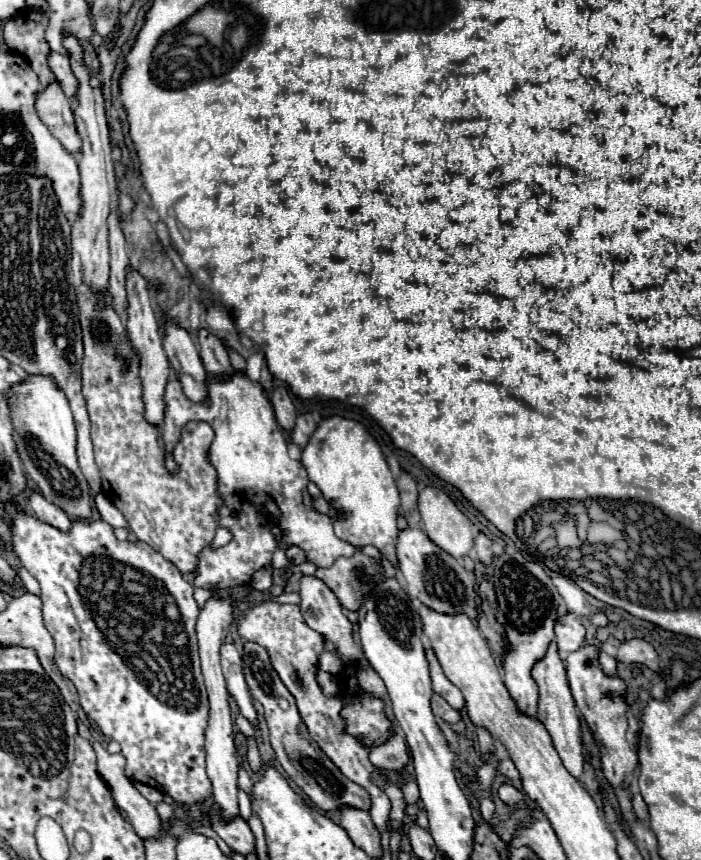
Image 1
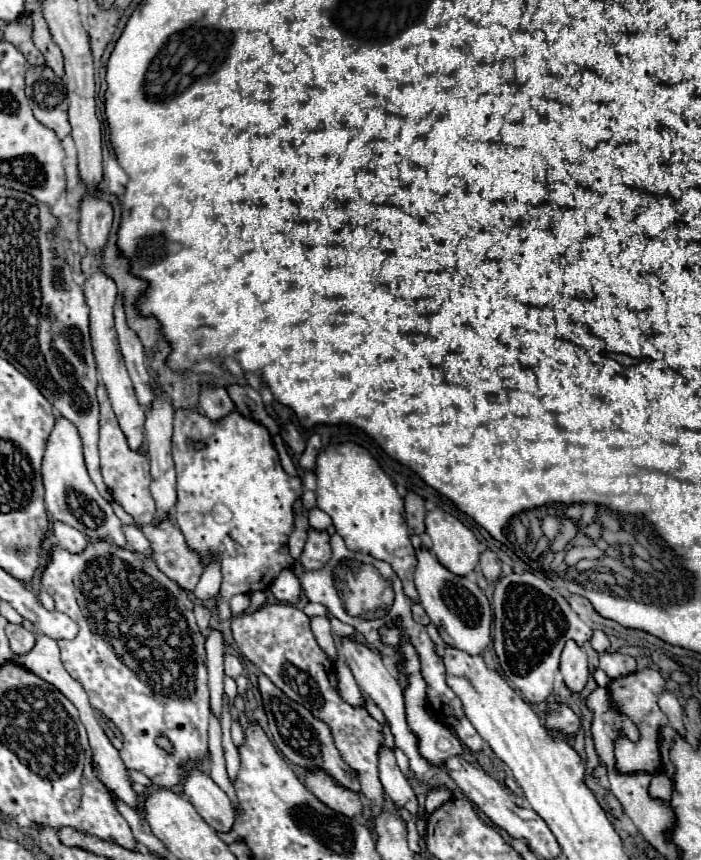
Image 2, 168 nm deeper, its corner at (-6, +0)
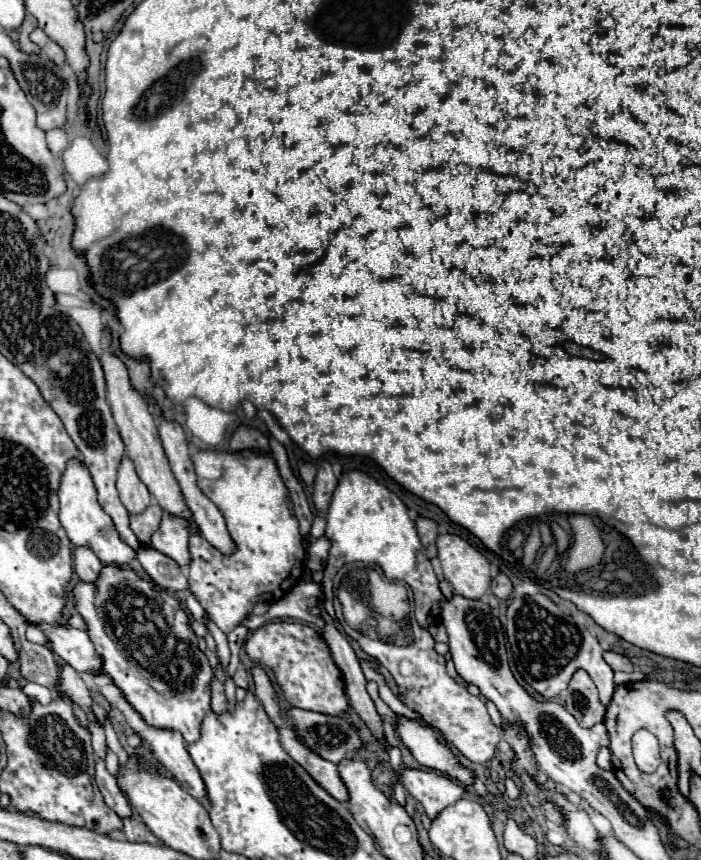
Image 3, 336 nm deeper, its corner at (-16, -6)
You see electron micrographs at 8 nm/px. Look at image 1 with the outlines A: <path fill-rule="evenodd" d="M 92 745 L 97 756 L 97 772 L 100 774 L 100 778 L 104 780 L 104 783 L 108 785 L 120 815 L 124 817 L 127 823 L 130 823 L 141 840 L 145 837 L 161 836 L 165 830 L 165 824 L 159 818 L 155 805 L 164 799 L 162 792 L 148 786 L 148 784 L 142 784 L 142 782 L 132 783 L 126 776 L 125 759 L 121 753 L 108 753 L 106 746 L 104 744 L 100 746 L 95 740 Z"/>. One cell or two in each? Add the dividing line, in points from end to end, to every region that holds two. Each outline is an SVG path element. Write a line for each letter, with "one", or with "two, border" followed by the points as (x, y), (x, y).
A: two, border (133, 783), (151, 803), (155, 804)

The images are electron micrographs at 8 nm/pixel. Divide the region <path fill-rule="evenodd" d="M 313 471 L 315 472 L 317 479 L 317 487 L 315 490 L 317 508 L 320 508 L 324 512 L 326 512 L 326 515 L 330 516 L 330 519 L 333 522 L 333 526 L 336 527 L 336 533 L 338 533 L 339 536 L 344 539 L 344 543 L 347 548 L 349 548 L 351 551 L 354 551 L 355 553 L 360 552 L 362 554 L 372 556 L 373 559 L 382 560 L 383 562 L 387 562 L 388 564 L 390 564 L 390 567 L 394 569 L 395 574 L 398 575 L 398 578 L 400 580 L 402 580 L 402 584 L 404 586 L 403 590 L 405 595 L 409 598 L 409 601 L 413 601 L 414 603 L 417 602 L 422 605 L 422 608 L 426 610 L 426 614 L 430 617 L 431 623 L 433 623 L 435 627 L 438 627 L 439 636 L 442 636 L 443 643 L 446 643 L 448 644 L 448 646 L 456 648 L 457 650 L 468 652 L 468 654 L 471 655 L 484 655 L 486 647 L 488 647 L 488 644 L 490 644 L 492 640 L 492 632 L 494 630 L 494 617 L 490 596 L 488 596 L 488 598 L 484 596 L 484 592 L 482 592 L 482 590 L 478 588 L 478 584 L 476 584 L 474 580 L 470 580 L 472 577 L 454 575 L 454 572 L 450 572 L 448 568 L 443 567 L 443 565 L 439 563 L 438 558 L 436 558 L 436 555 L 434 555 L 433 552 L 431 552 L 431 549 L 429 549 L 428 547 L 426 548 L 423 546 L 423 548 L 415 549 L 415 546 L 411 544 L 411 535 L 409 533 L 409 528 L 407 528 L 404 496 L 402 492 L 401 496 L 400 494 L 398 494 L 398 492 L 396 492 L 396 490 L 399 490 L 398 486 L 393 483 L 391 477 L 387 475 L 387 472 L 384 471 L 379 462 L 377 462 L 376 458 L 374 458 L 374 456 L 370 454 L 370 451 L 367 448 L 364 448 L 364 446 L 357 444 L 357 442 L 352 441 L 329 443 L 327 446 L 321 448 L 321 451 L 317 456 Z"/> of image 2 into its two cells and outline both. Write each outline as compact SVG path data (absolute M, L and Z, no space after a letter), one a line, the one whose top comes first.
M342 441L339 443L329 443L327 446L324 446L321 448L320 453L317 456L317 460L315 463L315 467L313 471L316 474L317 479L317 487L315 490L316 493L316 499L317 499L317 508L320 508L324 512L326 512L326 515L330 516L330 519L333 522L333 526L336 527L335 531L339 534L339 536L344 539L344 543L351 551L360 552L365 555L372 556L373 559L382 560L383 562L387 562L390 564L390 567L394 569L394 572L396 575L398 575L398 578L402 580L403 584L403 590L405 595L409 598L410 602L419 603L418 601L418 595L417 590L414 585L413 576L414 571L416 569L416 556L415 556L415 546L411 544L411 535L409 533L409 528L407 528L407 521L405 516L405 499L401 492L398 494L396 490L399 490L398 486L393 483L391 477L387 475L387 472L384 471L384 469L381 467L379 462L377 462L376 458L370 454L370 451L367 448L364 448L364 446L361 446L360 444L357 444L357 442L352 441Z
M428 547L415 549L416 569L414 571L413 581L417 590L418 601L426 614L430 617L431 623L438 627L439 636L442 636L443 643L448 644L457 650L468 652L471 655L484 655L486 647L492 640L493 611L490 596L486 598L484 592L478 588L470 576L457 576L450 572L448 568L439 563L436 555Z

